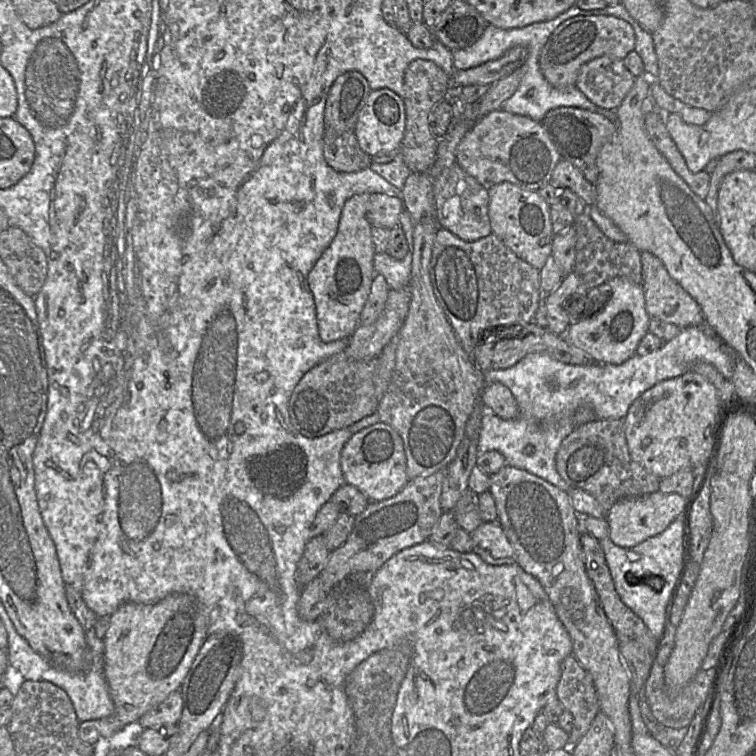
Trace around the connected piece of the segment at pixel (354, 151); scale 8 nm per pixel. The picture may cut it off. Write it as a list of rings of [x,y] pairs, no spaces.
[[[325,129],[323,156],[328,166],[337,172],[357,172],[371,164],[371,157],[360,148],[354,130],[334,132]]]

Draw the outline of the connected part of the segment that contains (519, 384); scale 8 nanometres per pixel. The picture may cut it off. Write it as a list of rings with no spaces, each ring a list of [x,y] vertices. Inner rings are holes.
[[[701,326],[680,329],[673,339],[664,342],[655,351],[645,356],[634,353],[628,360],[617,365],[571,365],[562,363],[545,352],[528,353],[509,368],[484,373],[486,385],[499,382],[511,391],[517,402],[519,415],[514,419],[502,419],[485,410],[478,452],[497,451],[504,456],[506,465],[524,469],[569,492],[570,486],[556,469],[556,454],[563,439],[576,428],[574,414],[580,407],[591,407],[595,419],[624,419],[630,405],[643,392],[658,382],[682,375],[696,362],[713,365],[726,379],[731,380],[735,354],[734,350]],[[527,445],[534,447],[533,454],[525,454]]]

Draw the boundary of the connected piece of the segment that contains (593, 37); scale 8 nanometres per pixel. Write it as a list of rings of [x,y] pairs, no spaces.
[[[576,16],[559,25],[540,52],[539,67],[545,79],[556,88],[574,87],[581,67],[602,56],[623,60],[635,50],[631,25],[615,16]]]

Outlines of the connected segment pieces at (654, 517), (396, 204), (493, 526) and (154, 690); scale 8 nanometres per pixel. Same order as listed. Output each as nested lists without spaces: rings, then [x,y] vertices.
[[[660,491],[648,495],[622,498],[616,501],[606,514],[609,538],[619,547],[633,547],[664,531],[682,513],[686,501],[687,498],[677,493],[662,493]]]
[[[372,193],[367,204],[366,218],[372,226],[392,229],[399,225],[399,217],[403,209],[401,198],[384,193]]]
[[[483,522],[470,536],[472,552],[482,559],[498,565],[515,562],[513,547],[498,522]]]
[[[173,593],[150,605],[135,602],[122,604],[111,615],[109,628],[103,638],[103,672],[114,704],[114,711],[108,717],[80,723],[78,726],[80,740],[93,747],[101,738],[110,738],[159,705],[171,692],[179,690],[207,637],[206,610],[192,595]]]

